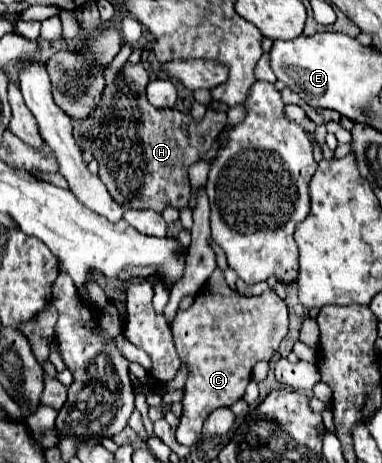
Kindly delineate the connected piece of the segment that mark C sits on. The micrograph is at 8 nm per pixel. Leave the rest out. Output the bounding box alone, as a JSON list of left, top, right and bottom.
[171,268,287,446]

